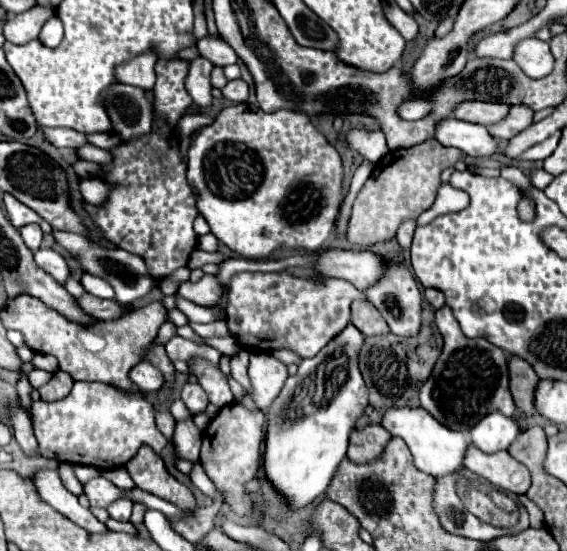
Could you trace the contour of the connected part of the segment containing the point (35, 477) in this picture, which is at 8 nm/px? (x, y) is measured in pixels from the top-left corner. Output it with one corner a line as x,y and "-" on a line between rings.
56,468
36,470
34,474
30,474
30,480
44,502
48,502
54,510
64,514
66,518
70,518
78,526
82,526
90,532
106,530
106,526
102,522
98,522
88,508
82,508
78,504
78,498
62,486
62,480
60,480
60,474

